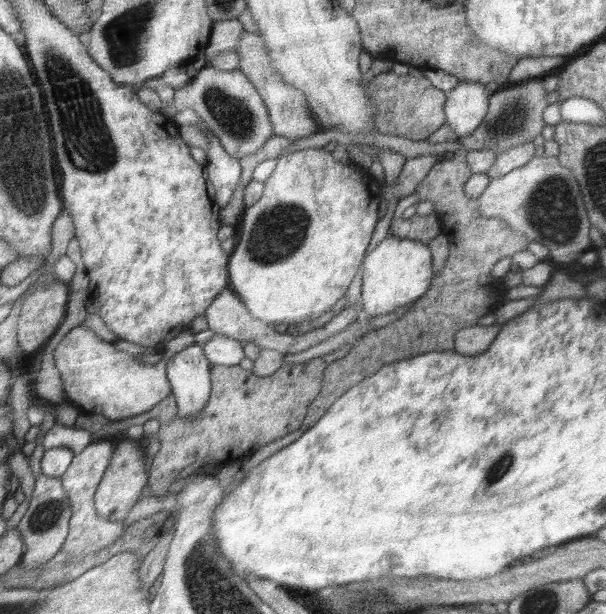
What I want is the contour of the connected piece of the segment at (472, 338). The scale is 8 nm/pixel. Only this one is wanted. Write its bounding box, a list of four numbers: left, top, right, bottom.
[454,324,501,355]

